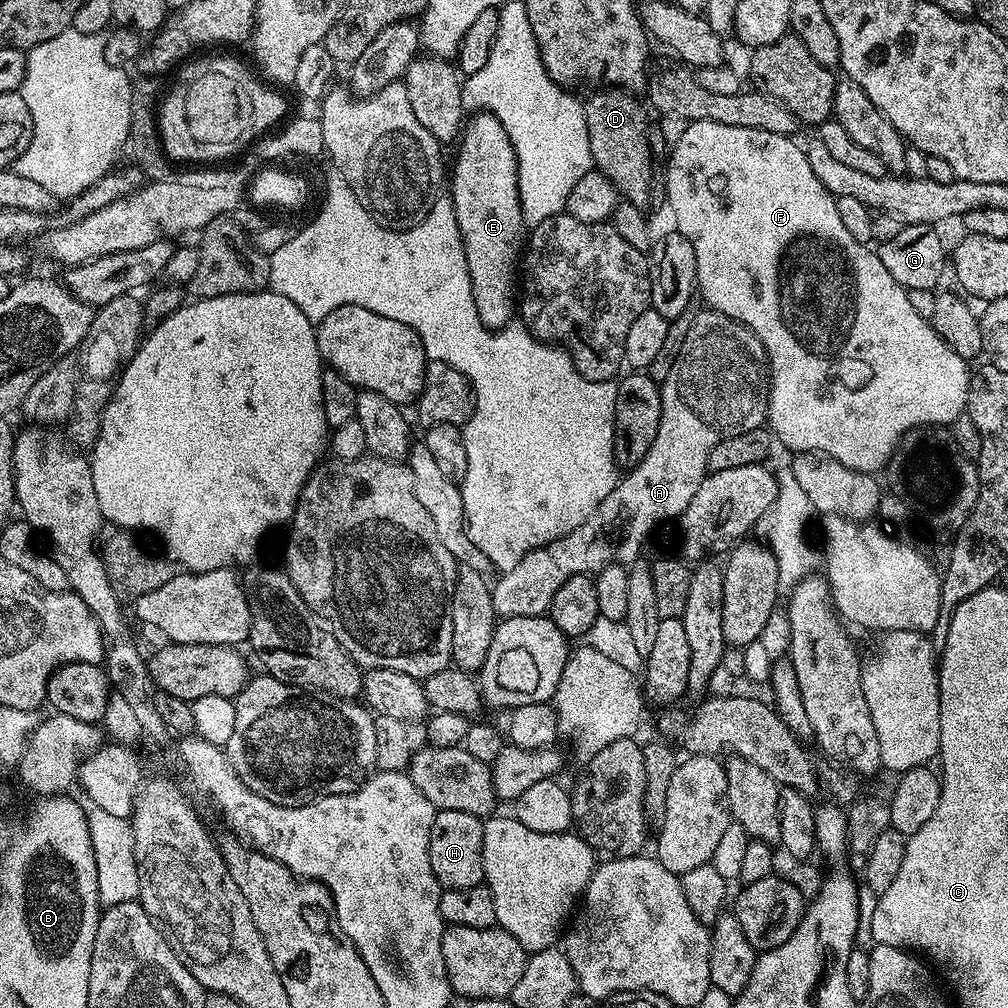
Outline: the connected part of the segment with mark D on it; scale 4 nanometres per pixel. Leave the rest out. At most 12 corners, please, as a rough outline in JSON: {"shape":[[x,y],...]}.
{"shape":[[633,93],[583,105],[595,171],[653,203],[650,121]]}

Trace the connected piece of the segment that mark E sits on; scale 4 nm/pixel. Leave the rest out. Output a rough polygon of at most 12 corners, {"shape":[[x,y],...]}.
{"shape":[[480,110],[459,141],[450,199],[474,306],[518,312],[526,225],[514,146]]}

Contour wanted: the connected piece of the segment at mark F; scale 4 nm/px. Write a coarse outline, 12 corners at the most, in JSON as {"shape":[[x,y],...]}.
{"shape":[[693,120],[666,204],[770,431],[879,473],[969,361],[792,136]]}

